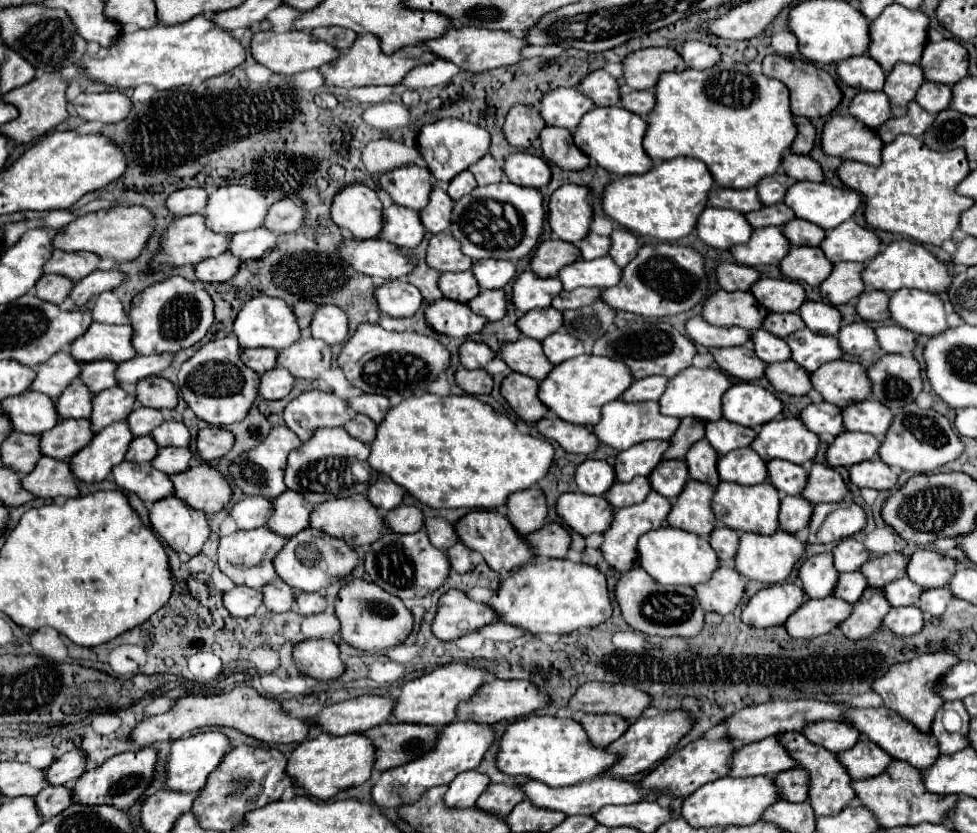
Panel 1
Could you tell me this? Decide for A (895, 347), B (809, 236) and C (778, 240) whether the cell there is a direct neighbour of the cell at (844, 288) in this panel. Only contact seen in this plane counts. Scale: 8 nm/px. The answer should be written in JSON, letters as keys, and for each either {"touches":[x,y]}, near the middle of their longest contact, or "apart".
{"A":"apart","B":"apart","C":"apart"}

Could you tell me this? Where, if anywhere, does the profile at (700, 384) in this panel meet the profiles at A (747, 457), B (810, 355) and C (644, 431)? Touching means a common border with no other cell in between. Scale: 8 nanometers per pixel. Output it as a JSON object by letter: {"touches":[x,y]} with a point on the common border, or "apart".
{"A":"apart","B":"apart","C":{"touches":[665,414]}}

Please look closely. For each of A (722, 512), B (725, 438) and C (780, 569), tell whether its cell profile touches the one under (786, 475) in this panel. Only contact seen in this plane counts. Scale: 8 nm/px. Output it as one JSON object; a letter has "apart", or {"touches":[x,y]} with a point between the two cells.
{"A":{"touches":[773,484]},"B":"apart","C":"apart"}

